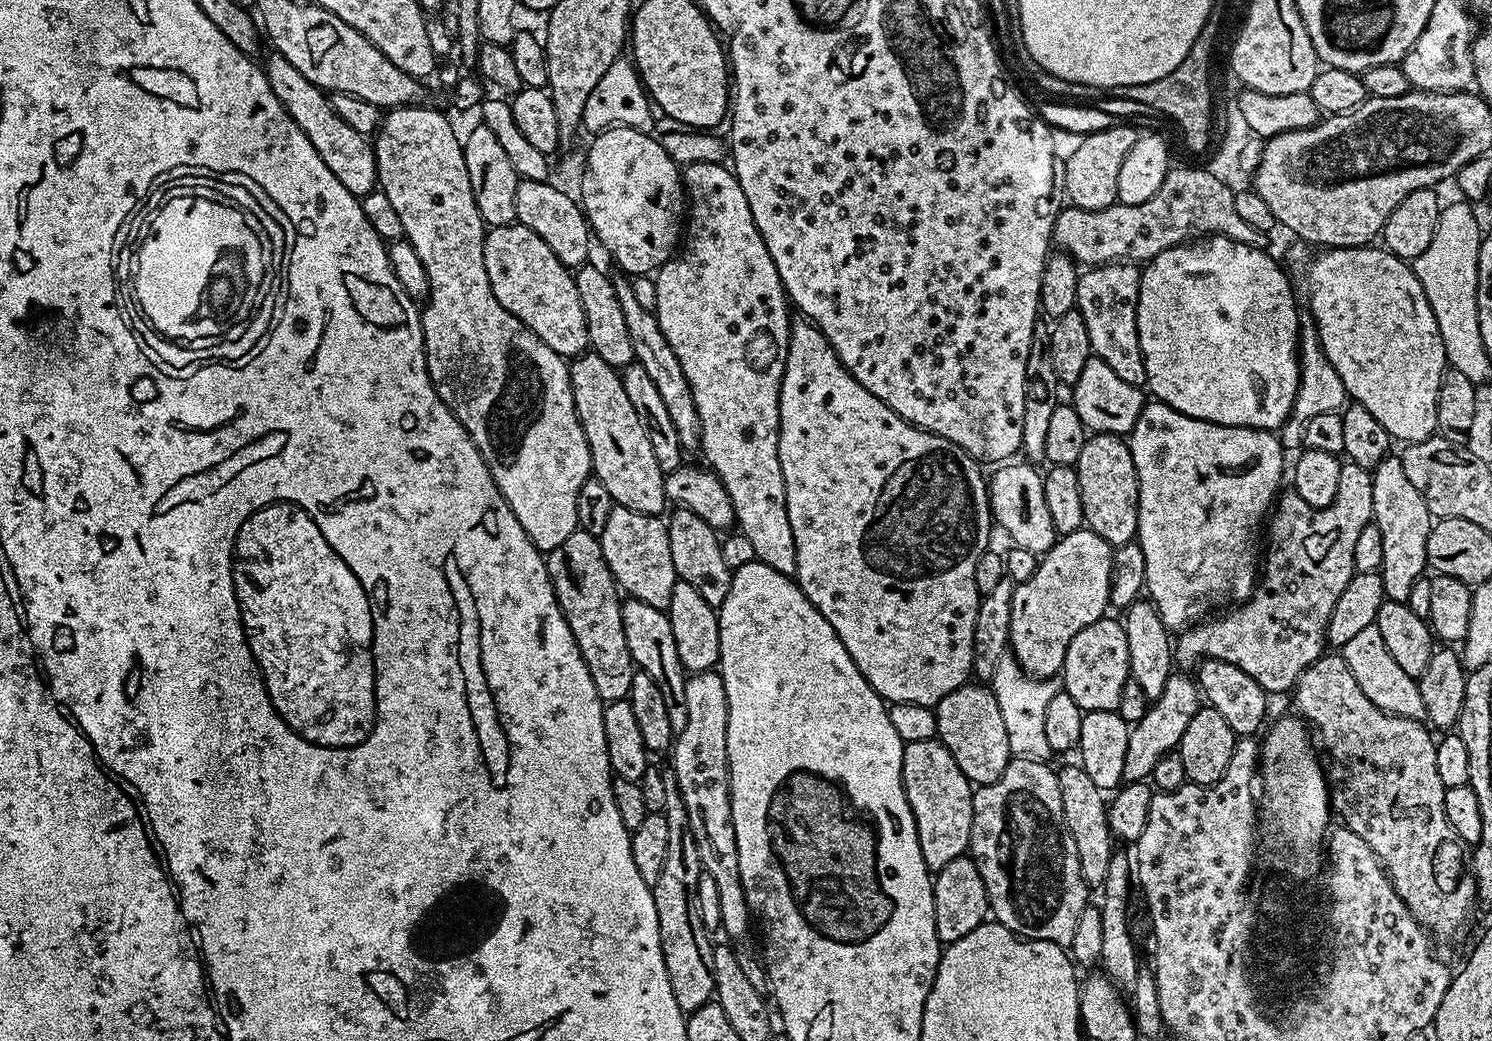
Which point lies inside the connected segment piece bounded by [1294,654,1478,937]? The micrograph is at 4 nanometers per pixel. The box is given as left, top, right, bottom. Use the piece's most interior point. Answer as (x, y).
(1382, 770)

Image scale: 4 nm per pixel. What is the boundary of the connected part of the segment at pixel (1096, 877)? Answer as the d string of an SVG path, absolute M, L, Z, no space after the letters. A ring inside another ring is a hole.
M1076 762L1059 769L1058 786L1062 790L1064 821L1070 830L1070 838L1074 838L1074 846L1078 849L1078 866L1082 870L1082 878L1089 889L1103 889L1106 870L1110 870L1110 858L1114 855L1114 837L1108 822L1109 801L1105 789L1094 786L1090 774L1086 774L1086 770Z

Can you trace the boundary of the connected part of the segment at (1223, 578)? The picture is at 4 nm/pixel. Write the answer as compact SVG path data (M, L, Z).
M1159 402L1145 403L1142 414L1138 414L1138 422L1132 427L1126 443L1130 454L1134 458L1134 470L1138 478L1138 526L1136 540L1142 546L1142 555L1146 558L1146 578L1144 586L1147 599L1158 610L1162 622L1167 626L1169 633L1179 634L1186 628L1200 623L1209 615L1211 608L1223 609L1225 606L1236 606L1248 599L1253 588L1258 583L1258 548L1256 552L1255 528L1265 523L1278 493L1281 491L1280 479L1285 479L1284 455L1286 449L1280 443L1279 435L1275 431L1267 432L1261 428L1239 428L1238 426L1222 426L1214 422L1206 422L1198 418L1190 418L1169 404Z

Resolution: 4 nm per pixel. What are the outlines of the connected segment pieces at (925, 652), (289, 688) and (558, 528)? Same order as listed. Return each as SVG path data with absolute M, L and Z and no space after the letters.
M811 322L799 323L793 323L788 334L788 353L786 354L786 366L782 374L782 386L780 387L780 433L778 434L778 462L782 462L782 478L786 482L786 514L790 518L790 530L794 534L794 554L796 555L796 575L794 579L796 585L802 590L802 594L807 600L820 611L822 618L826 618L826 622L830 622L830 626L834 626L834 634L838 634L842 646L846 646L846 654L850 654L850 658L854 658L854 666L858 666L858 670L866 678L866 682L870 682L872 689L883 700L894 704L914 702L918 706L935 708L938 702L942 702L942 698L946 698L946 694L950 694L961 688L962 685L969 683L972 676L974 618L978 618L978 606L981 598L978 586L974 582L974 566L978 563L981 554L989 547L988 535L994 532L992 510L988 507L986 476L980 473L981 465L966 450L954 446L954 442L950 442L938 434L915 428L911 422L903 420L898 414L894 414L894 410L890 410L890 406L886 406L886 402L882 402L882 398L874 398L874 394L870 394L870 390L866 390L866 386L859 384L846 370L846 366L842 366L842 362L836 357L836 351L832 349L830 342L819 332L816 325Z
M277 502L267 504L260 508L247 522L240 527L236 535L234 559L232 561L232 581L240 607L240 617L244 623L244 636L260 668L260 677L264 679L266 690L270 694L270 702L274 710L293 730L311 744L317 744L323 748L353 748L366 738L376 733L380 728L380 668L376 668L376 635L374 634L374 622L372 621L372 607L368 605L368 595L362 590L362 582L354 578L354 570L338 558L338 554L322 538L322 530L312 521L312 514L298 504Z
M427 106L401 107L391 109L383 117L380 130L374 137L374 147L376 149L376 179L379 191L390 198L394 206L394 211L398 213L398 218L402 218L404 236L418 250L418 258L422 258L422 266L426 266L426 278L428 279L428 294L426 303L422 308L420 325L424 331L424 353L426 354L426 366L432 379L432 385L436 393L442 398L442 402L447 408L455 412L458 422L468 433L478 446L498 490L506 498L510 510L514 510L514 518L522 522L522 530L526 530L528 537L534 542L534 546L541 552L547 554L553 552L570 534L577 531L576 511L574 506L578 502L578 490L582 490L582 482L586 482L592 472L592 459L590 450L586 442L586 434L580 425L580 419L574 406L574 394L572 393L572 379L568 373L569 361L565 357L559 356L534 330L530 330L498 298L494 298L494 290L490 286L490 278L486 274L486 262L484 261L484 233L486 225L482 217L478 214L478 206L474 202L474 194L470 186L470 174L466 174L466 158L464 157L464 146L461 137L456 137L456 132L452 129L452 124L436 108L426 108Z

